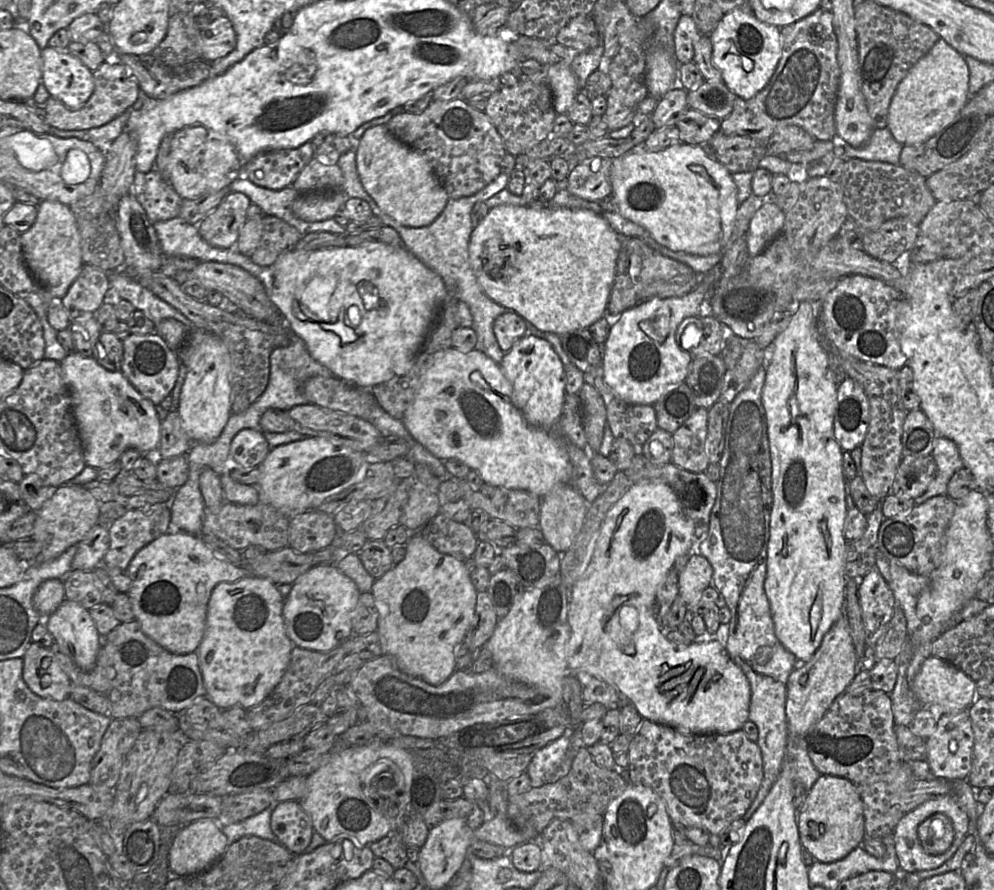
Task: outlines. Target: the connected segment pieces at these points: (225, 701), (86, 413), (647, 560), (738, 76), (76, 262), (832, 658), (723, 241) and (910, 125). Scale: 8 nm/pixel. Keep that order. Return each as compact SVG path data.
M253 575L235 582L220 582L212 590L204 636L195 652L198 655L206 696L221 710L234 706L249 710L259 705L282 679L294 647L286 633L284 601L285 598L278 591L277 584Z
M75 351L68 353L59 363L72 399L72 413L87 466L95 469L106 467L119 460L121 454L129 448L138 450L142 456L155 456L160 441L161 425L155 405L144 398L121 371L109 371L102 367L96 358L86 357Z
M649 480L632 484L607 512L588 567L570 590L568 624L570 625L571 635L567 644L567 665L569 672L575 674L581 680L582 684L584 679L595 677L611 685L623 698L626 698L635 706L643 719L668 725L684 735L725 735L741 730L745 722L749 720L751 688L746 675L730 658L725 646L716 639L707 642L693 641L687 645L671 643L661 634L661 627L658 625L652 613L652 603L659 584L674 566L677 557L689 552L692 554L698 553L697 550L695 550L695 545L696 538L693 524L684 514L677 495L667 483Z
M735 8L723 15L709 36L712 43L712 62L720 70L727 88L745 100L763 90L781 58L780 28L759 21L750 11Z
M41 201L34 224L21 234L24 261L34 280L54 300L61 300L84 265L81 238L70 207L55 201Z
M844 616L824 635L812 658L800 664L792 670L787 681L786 717L790 735L806 737L834 699L846 691L858 673L855 647Z
M681 143L669 146L657 152L645 150L643 145L636 145L627 153L613 158L611 167L611 183L613 187L612 195L615 196L619 204L619 213L626 219L647 229L658 243L672 251L680 251L702 256L715 254L725 249L733 234L736 214L739 208L739 203L737 201L738 188L733 180L732 174L717 159L710 158L701 145Z
M940 38L899 83L888 112L887 128L902 145L919 145L946 128L969 101L970 72L964 56Z

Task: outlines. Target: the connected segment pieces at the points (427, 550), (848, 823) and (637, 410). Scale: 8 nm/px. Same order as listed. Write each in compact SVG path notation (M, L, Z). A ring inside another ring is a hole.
M412 533L406 544L406 556L394 568L375 580L372 591L379 610L377 632L383 654L391 656L404 673L432 685L445 682L456 671L455 650L464 643L477 605L477 589L465 563L439 552L421 534Z
M821 774L807 794L806 802L797 814L797 826L801 845L806 848L815 861L831 863L846 857L865 838L863 802L858 786L846 778Z
M601 373L593 386L601 395L607 414L607 424L616 438L625 438L635 447L641 447L658 428L653 405L632 405L621 400L605 383Z

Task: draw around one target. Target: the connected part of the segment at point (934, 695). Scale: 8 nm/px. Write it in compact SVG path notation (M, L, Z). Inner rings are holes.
M936 656L926 658L911 683L911 691L923 706L938 705L944 713L968 710L976 699L976 685L970 677L951 663Z

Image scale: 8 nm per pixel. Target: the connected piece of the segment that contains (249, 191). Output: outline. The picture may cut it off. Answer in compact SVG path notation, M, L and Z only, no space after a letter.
M241 175L229 185L228 191L245 194L253 204L262 209L263 214L284 220L302 235L317 232L350 235L346 232L346 227L339 225L333 218L317 222L298 218L292 211L292 203L299 193L291 185L282 190L272 190L258 186Z

